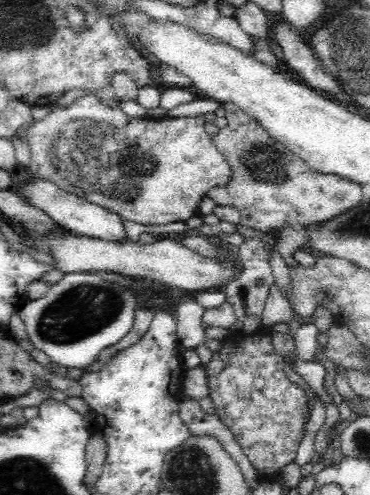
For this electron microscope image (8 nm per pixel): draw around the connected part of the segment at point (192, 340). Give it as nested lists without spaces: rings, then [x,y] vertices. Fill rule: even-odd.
[[[183,296],[181,300],[175,302],[177,312],[174,317],[177,318],[177,336],[180,344],[180,350],[194,348],[199,344],[204,344],[204,338],[208,332],[201,325],[201,316],[205,307],[199,305],[194,297]]]

